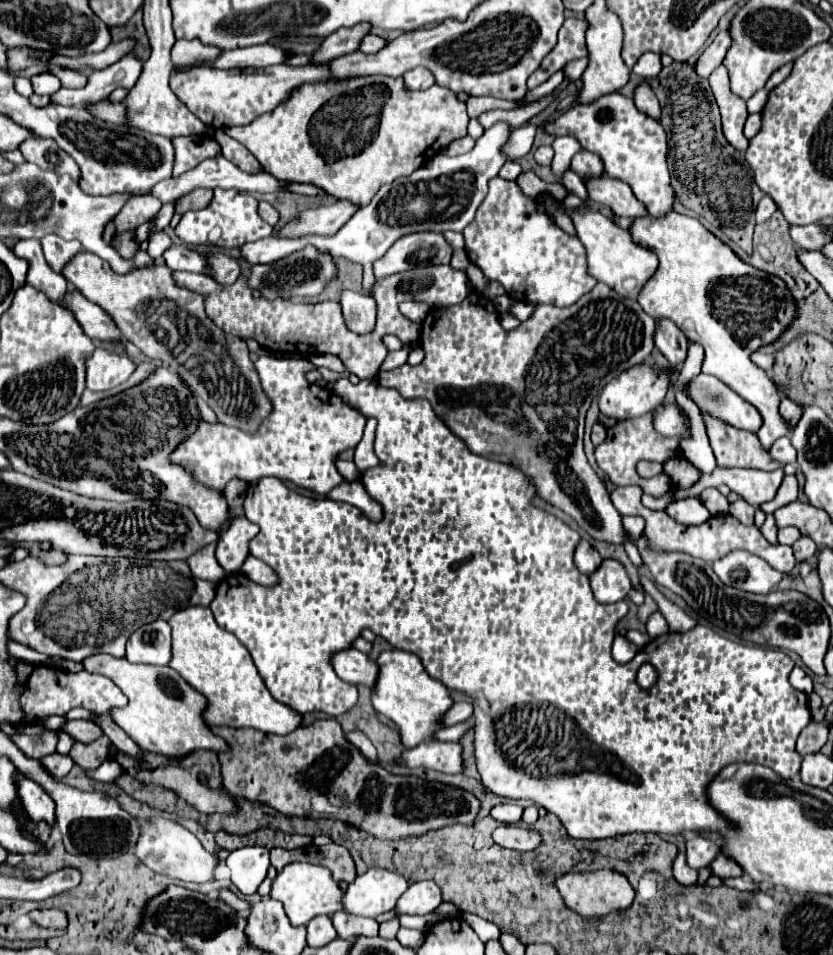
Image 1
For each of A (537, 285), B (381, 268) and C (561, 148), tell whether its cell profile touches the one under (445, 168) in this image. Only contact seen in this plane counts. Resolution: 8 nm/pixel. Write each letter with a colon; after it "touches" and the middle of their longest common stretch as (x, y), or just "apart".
A: touches (485, 195)
B: touches (392, 245)
C: apart

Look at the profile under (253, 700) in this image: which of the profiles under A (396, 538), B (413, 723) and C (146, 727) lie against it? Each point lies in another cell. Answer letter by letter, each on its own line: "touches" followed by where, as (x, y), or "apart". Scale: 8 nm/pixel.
A: touches (254, 664)
B: apart
C: touches (194, 689)

